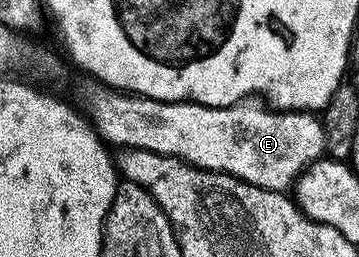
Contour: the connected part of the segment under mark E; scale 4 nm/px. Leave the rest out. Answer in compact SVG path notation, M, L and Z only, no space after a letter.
M100 82L88 83L81 88L80 107L89 123L97 129L98 136L106 145L117 150L137 148L140 152L154 152L179 158L205 172L222 172L251 186L282 194L288 193L304 172L326 155L324 123L316 115L307 112L282 112L261 102L242 102L232 104L230 108L208 108L202 104L172 104L152 100L146 96L119 92L105 87Z

